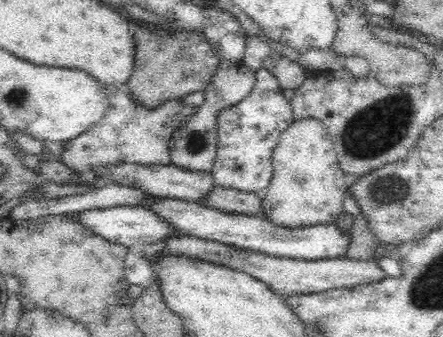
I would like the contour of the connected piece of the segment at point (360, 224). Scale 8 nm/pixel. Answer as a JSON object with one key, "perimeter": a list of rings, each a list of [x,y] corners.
{"perimeter":[[[358,214],[353,219],[350,230],[351,241],[345,257],[358,261],[370,261],[377,253],[377,241],[368,227],[368,220],[364,214]]]}

